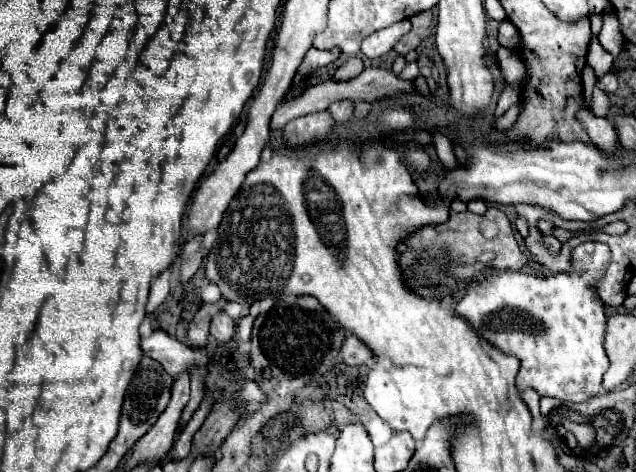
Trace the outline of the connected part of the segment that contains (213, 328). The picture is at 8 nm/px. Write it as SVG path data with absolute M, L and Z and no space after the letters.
M222 310L220 314L216 314L216 318L212 318L212 322L210 322L210 334L218 342L228 342L234 336L234 320Z

